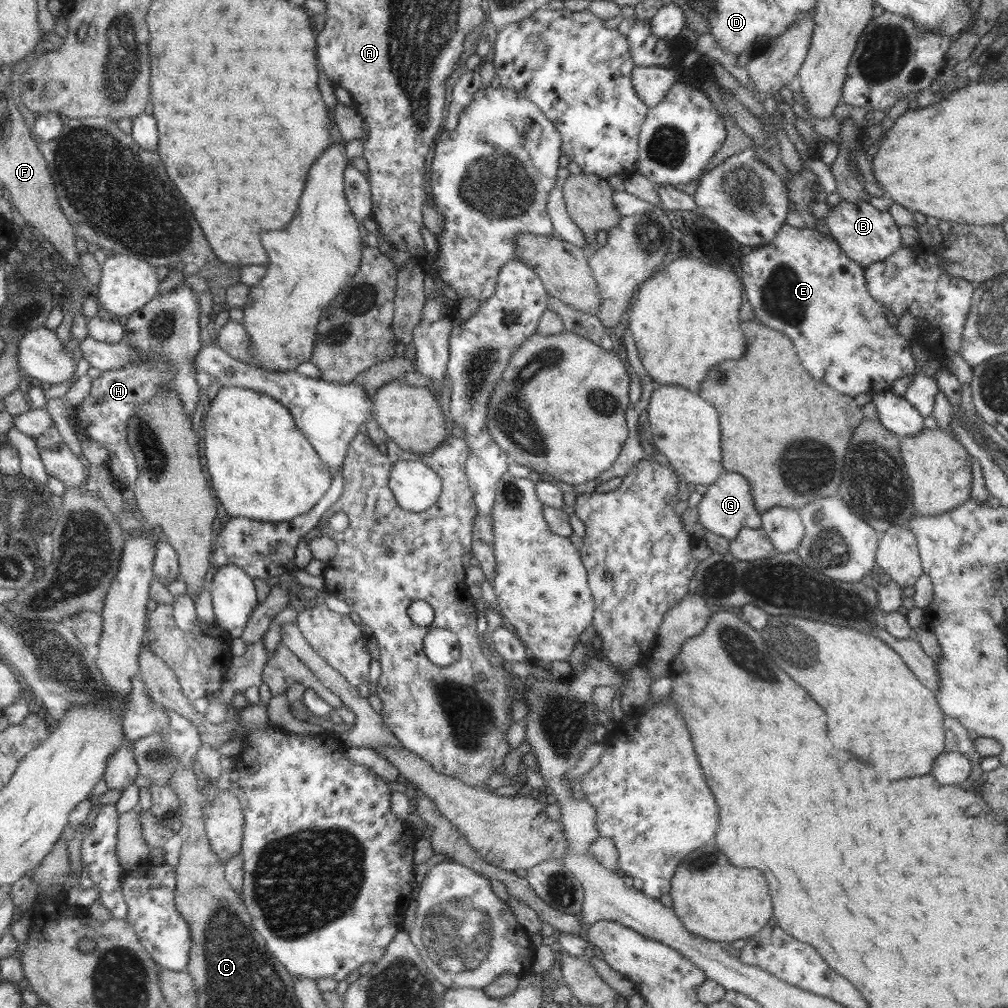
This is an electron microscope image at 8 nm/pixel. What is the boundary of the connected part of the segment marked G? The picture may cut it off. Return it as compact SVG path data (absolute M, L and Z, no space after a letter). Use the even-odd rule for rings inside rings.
M722 472L720 476L707 487L700 504L697 506L700 522L714 534L724 538L733 539L741 531L748 527L757 529L761 527L761 513L756 510L751 495L749 482L734 472Z

